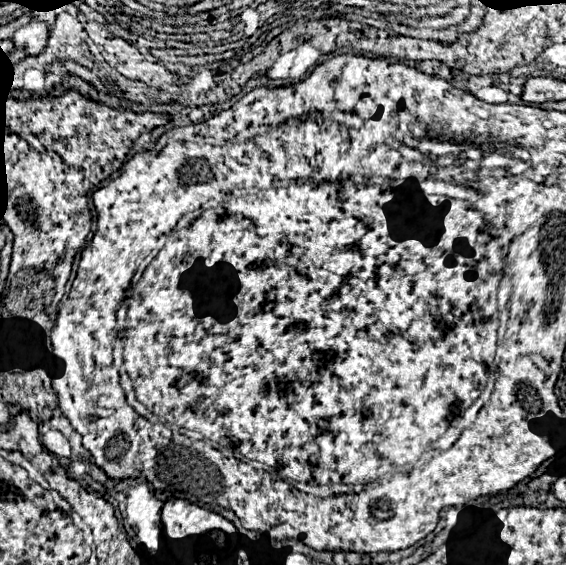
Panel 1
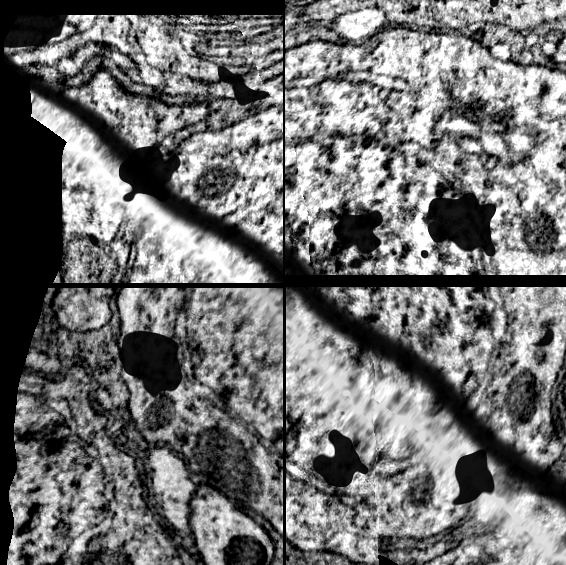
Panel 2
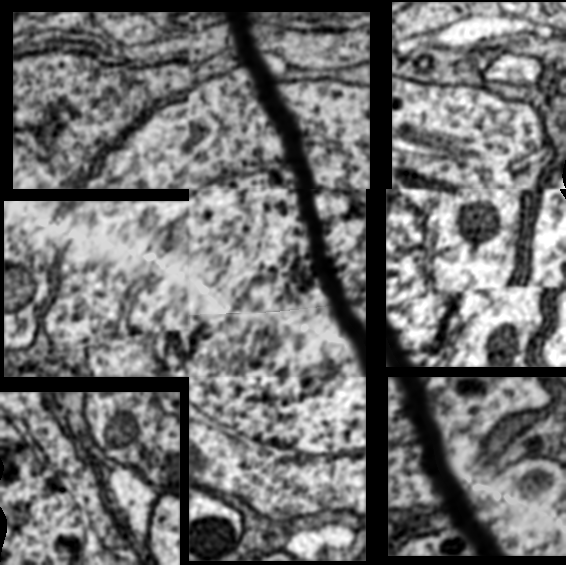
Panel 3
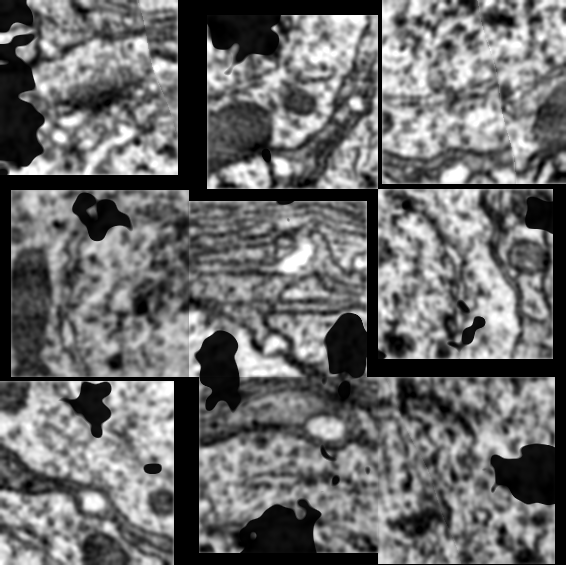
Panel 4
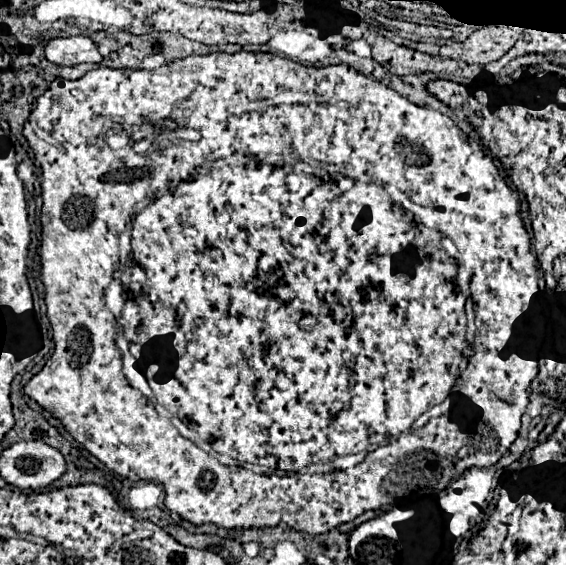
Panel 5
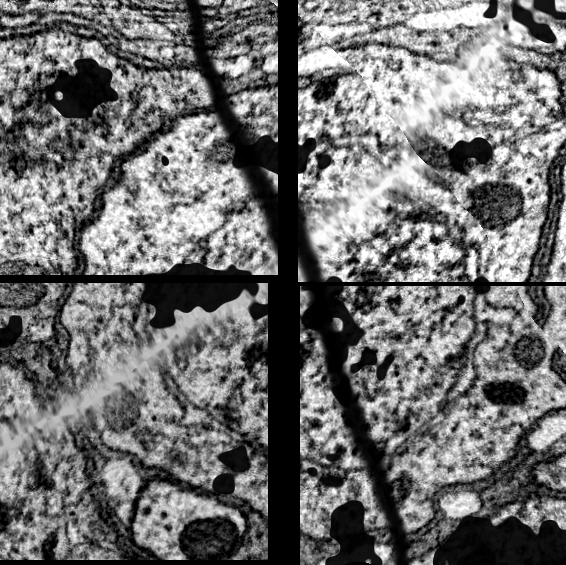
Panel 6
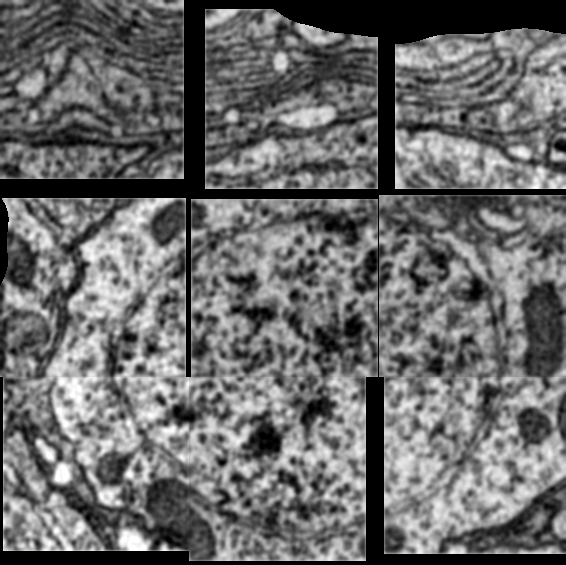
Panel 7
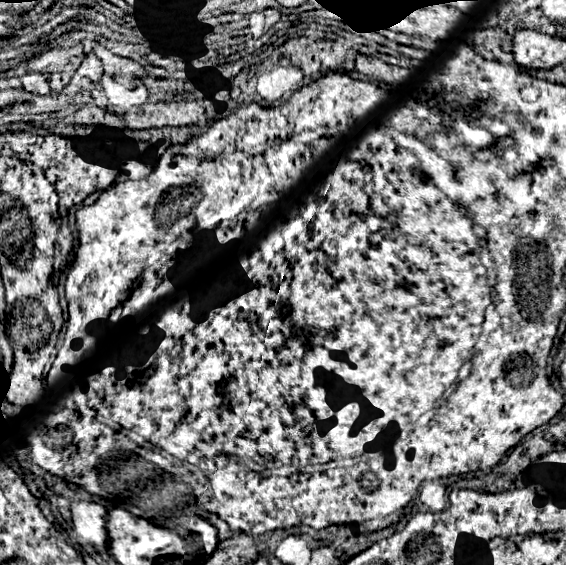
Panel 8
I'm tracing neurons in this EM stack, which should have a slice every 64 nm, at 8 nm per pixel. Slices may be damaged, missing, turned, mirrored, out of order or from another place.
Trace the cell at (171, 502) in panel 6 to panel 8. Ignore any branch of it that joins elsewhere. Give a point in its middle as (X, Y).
(167, 563)

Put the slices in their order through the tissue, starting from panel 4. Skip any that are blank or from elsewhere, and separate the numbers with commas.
4, 8, 7, 1, 2, 5, 3, 6

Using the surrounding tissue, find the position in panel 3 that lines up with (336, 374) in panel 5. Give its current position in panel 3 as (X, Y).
(275, 366)

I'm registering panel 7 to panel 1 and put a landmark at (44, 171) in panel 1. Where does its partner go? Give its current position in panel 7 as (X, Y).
(31, 223)

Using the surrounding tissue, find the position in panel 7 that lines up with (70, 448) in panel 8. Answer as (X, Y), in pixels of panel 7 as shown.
(125, 485)

